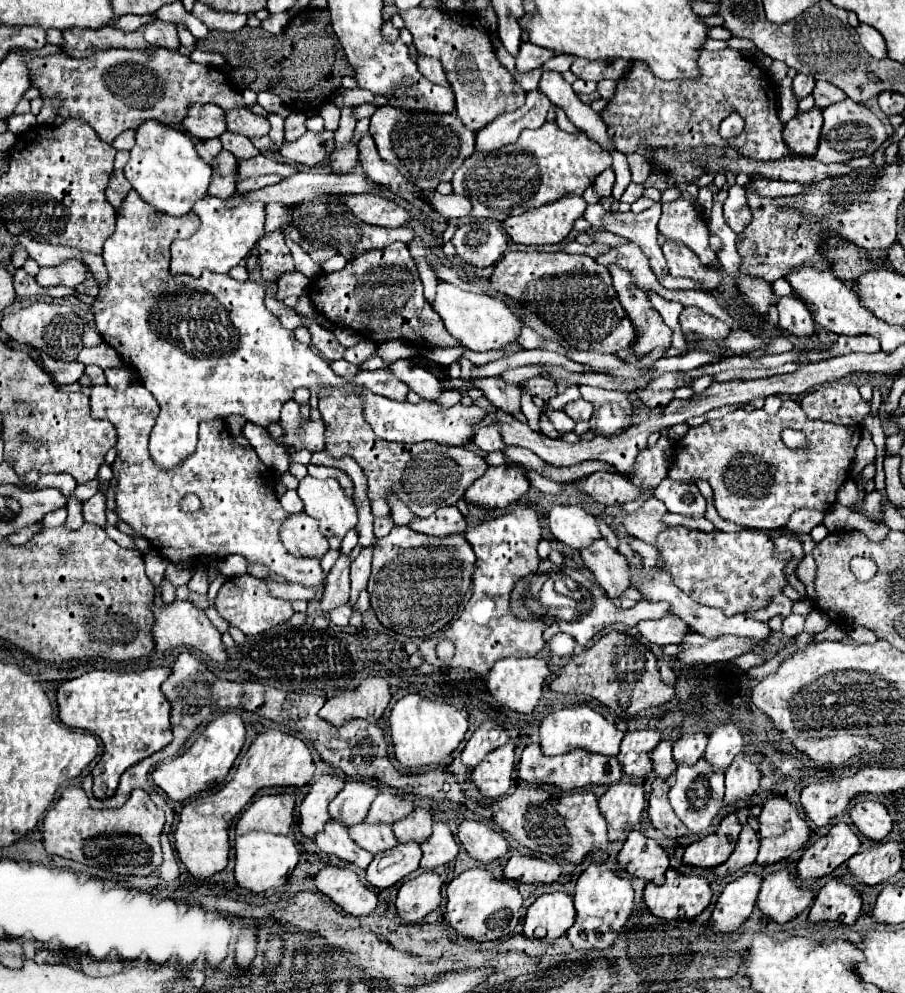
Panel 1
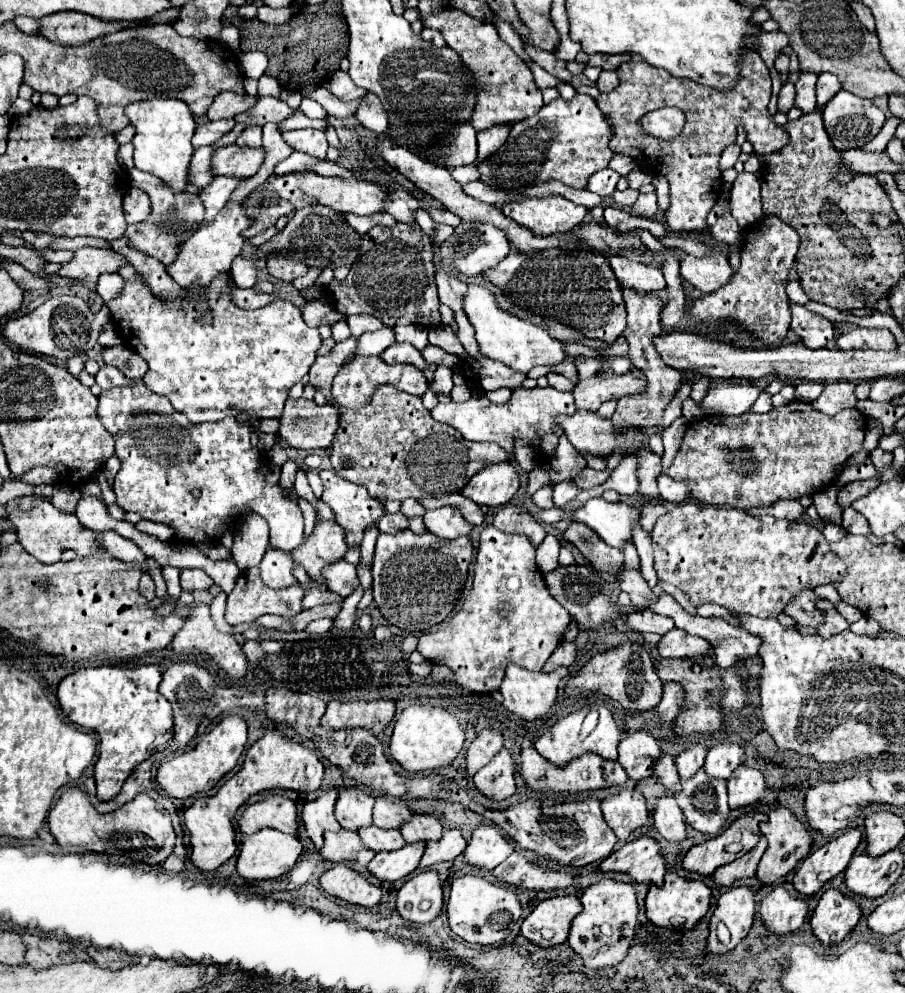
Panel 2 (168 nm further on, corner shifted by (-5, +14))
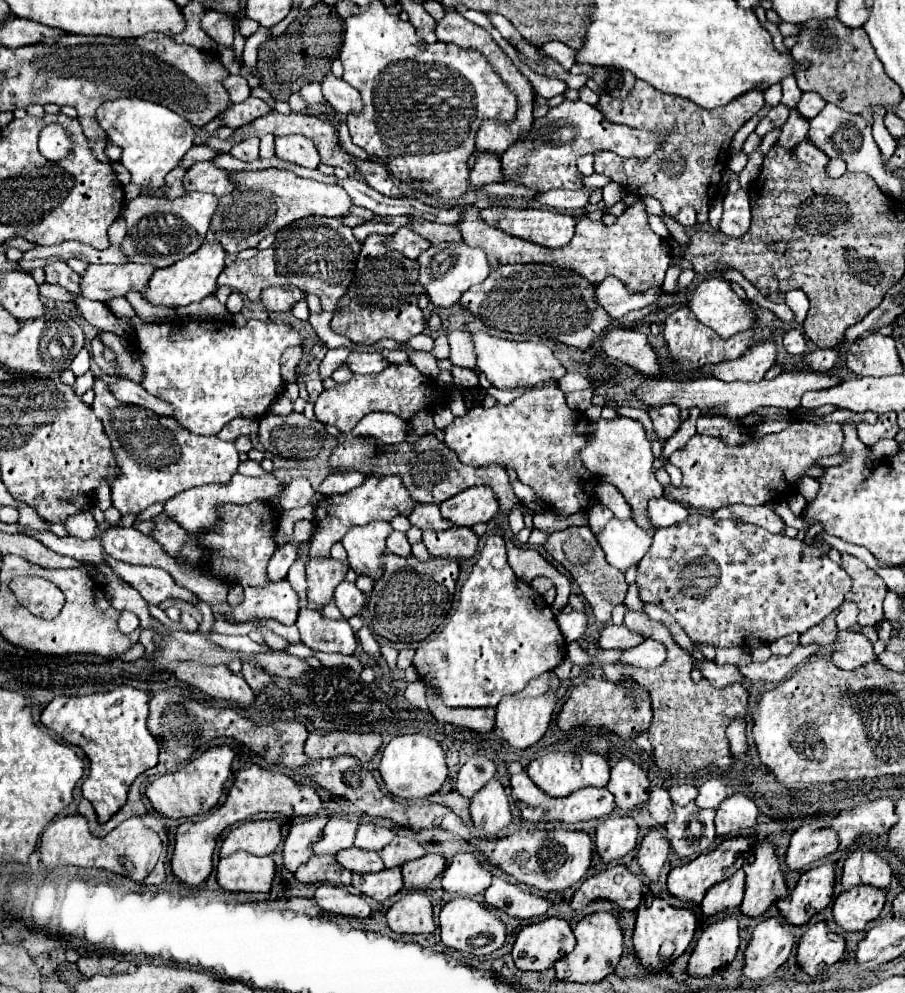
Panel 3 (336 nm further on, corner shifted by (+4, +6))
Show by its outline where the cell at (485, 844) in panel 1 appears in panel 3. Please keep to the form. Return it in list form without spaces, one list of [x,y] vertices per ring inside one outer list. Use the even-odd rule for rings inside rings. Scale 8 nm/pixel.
[[[459,852],[451,860],[441,878],[443,890],[455,892],[459,896],[483,894],[489,888],[489,884],[491,884],[491,872],[477,858],[475,852]]]

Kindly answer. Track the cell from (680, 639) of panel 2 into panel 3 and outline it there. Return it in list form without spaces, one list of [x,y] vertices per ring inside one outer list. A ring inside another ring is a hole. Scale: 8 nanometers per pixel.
[[[645,640],[643,644],[639,644],[631,650],[625,650],[625,654],[621,656],[621,662],[649,670],[649,668],[661,666],[665,656],[667,656],[667,648],[661,642]]]

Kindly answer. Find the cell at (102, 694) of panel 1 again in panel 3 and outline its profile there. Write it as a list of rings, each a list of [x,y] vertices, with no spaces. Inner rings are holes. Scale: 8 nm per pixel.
[[[125,684],[87,696],[57,696],[41,714],[41,722],[47,728],[57,732],[65,742],[79,746],[87,754],[91,766],[81,792],[93,804],[101,824],[107,822],[125,804],[129,784],[141,772],[157,764],[159,746],[147,730],[147,716],[147,692]]]

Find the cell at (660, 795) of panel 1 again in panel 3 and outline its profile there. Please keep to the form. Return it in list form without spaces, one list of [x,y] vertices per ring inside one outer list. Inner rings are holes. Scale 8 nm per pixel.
[[[651,828],[641,842],[639,856],[637,856],[641,870],[649,876],[649,880],[655,882],[659,878],[661,866],[665,864],[669,852],[671,852],[671,846],[667,844],[667,838],[663,836],[661,828]]]

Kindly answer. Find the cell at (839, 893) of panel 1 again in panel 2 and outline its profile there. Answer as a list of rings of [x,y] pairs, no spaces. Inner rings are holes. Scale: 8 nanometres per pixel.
[[[826,890],[810,918],[812,932],[828,948],[846,940],[860,920],[860,908],[838,890]]]

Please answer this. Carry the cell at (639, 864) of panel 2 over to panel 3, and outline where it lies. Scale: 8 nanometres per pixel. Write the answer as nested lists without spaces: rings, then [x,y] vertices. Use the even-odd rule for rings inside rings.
[[[619,864],[585,878],[581,886],[575,890],[571,898],[571,906],[573,910],[581,910],[591,900],[607,898],[617,902],[621,908],[637,910],[645,892],[647,886],[639,880],[639,876],[633,874],[627,866]]]

